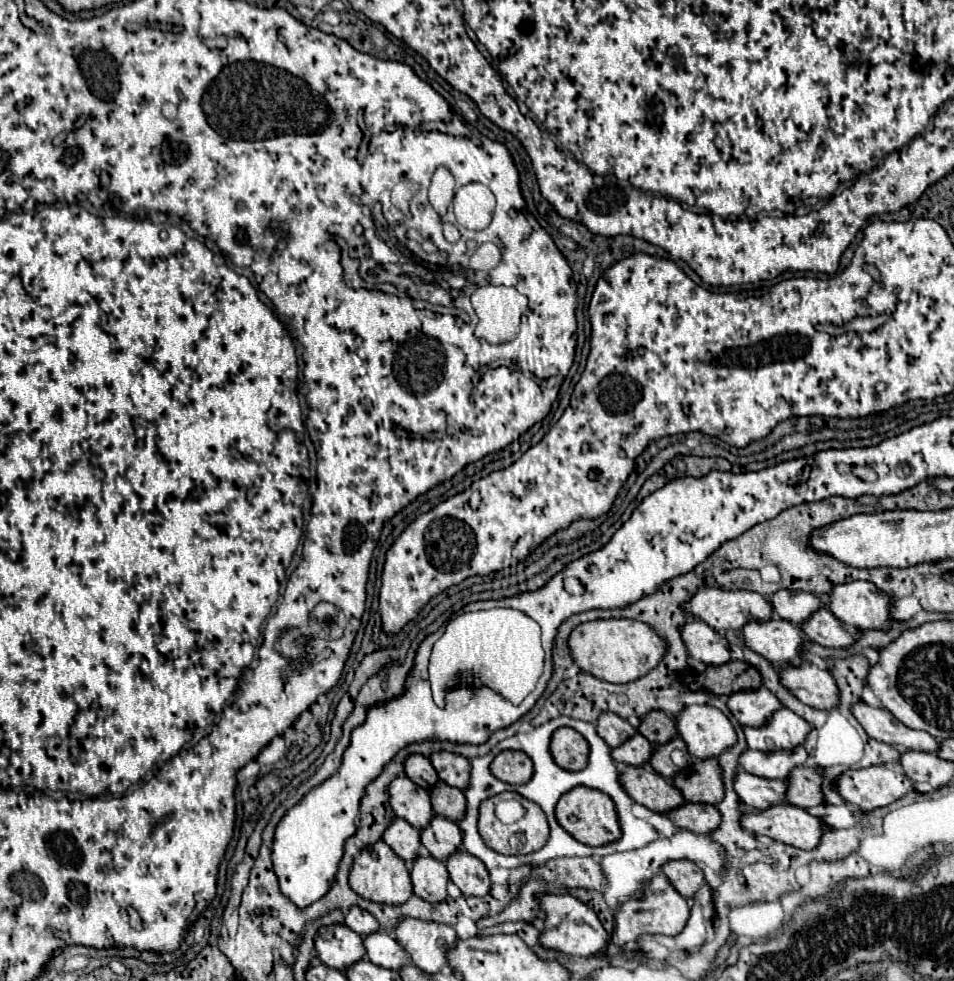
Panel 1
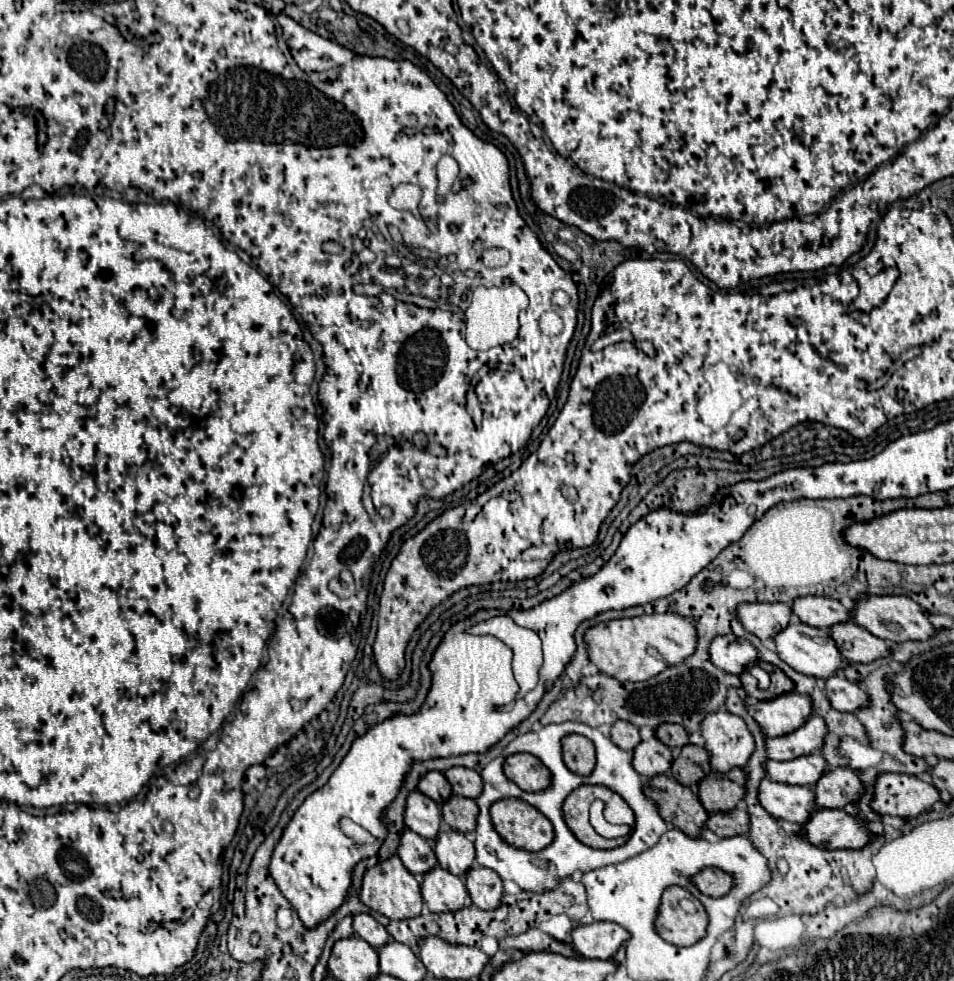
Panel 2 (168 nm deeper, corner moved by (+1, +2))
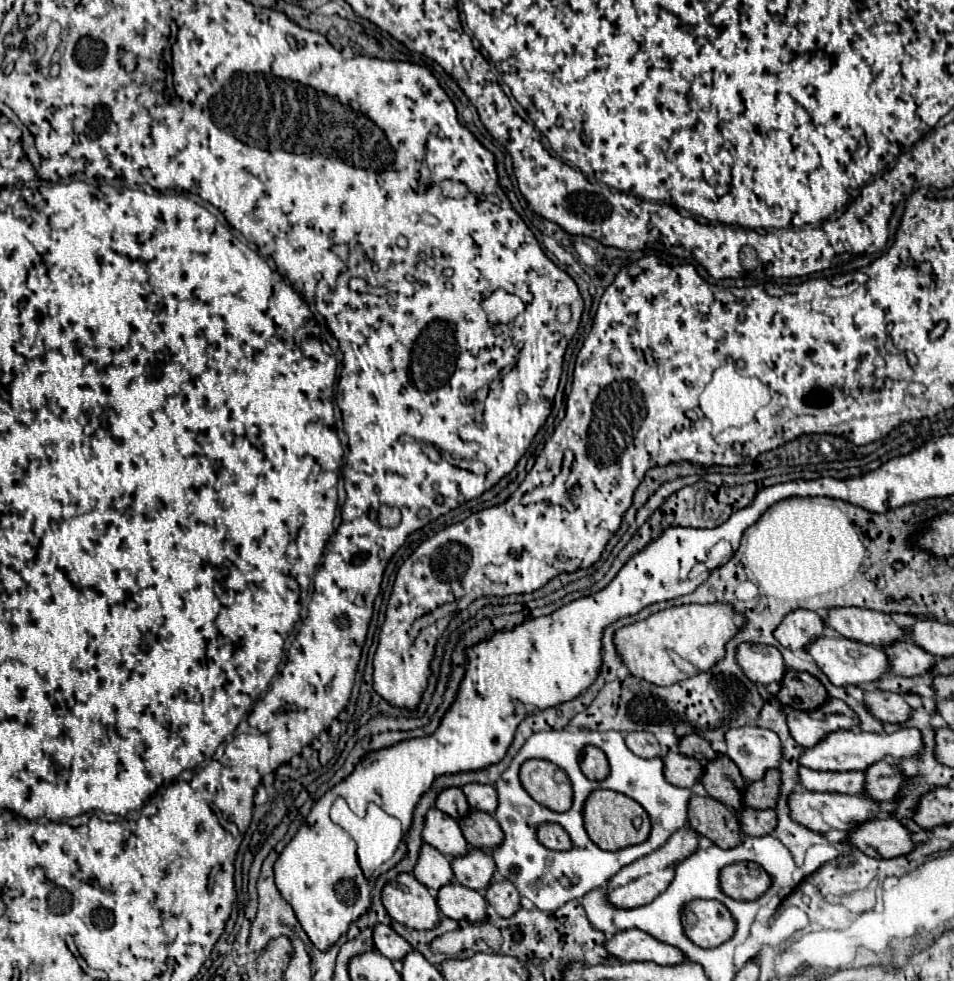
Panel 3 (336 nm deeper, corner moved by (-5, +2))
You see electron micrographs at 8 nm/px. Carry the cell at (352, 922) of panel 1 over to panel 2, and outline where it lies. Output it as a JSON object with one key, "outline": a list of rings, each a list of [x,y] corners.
{"outline":[[[356,915],[354,917],[354,933],[362,937],[366,943],[370,943],[374,949],[384,947],[390,941],[388,931],[370,915]]]}

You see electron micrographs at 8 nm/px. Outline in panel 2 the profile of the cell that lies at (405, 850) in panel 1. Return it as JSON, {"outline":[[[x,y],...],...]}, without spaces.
{"outline":[[[406,829],[402,839],[400,839],[398,857],[402,859],[404,867],[412,875],[418,875],[418,873],[424,875],[424,873],[432,871],[438,865],[438,859],[434,855],[434,847],[428,845],[426,839],[422,839],[420,835],[416,835],[410,829]]]}

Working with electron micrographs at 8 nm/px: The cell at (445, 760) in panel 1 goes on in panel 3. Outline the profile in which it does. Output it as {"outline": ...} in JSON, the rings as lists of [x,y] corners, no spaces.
{"outline":[[[468,783],[462,787],[468,803],[472,809],[480,809],[486,813],[494,813],[498,807],[498,797],[496,789],[492,785],[482,785],[482,783]]]}

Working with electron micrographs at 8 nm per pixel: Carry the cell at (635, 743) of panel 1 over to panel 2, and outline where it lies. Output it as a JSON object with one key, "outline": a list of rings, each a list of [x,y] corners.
{"outline":[[[656,737],[650,741],[642,741],[634,749],[634,767],[640,775],[644,775],[648,779],[670,771],[672,761],[674,761],[672,749],[666,747],[664,743],[660,743],[660,739],[656,739]]]}

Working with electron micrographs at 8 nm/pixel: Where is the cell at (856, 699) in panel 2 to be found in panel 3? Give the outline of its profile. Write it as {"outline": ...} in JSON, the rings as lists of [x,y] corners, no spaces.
{"outline":[[[864,691],[862,703],[878,719],[888,723],[902,723],[910,715],[910,705],[900,693],[890,691]]]}

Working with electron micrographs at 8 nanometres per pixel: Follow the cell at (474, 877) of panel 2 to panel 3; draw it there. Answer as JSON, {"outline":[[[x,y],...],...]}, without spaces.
{"outline":[[[508,879],[492,881],[484,891],[484,897],[500,917],[512,917],[520,909],[520,895]]]}

